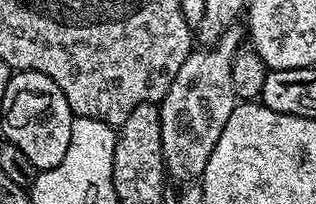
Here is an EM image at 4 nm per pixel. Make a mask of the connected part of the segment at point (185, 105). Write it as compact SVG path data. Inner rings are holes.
M232 24L211 47L200 47L193 51L178 67L170 91L158 103L162 123L162 155L164 172L176 183L196 183L203 178L210 151L218 147L222 127L236 109L238 98L230 83L230 63L234 55L245 44L246 33L239 24Z

